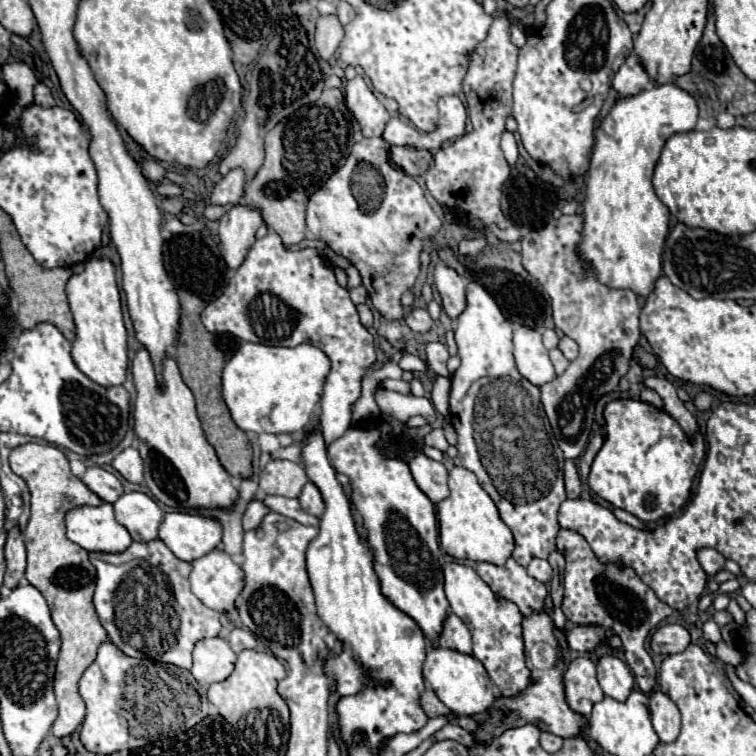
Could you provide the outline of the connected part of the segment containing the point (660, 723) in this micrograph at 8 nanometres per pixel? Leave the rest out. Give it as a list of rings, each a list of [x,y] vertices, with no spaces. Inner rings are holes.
[[[660,689],[650,691],[650,715],[652,715],[652,725],[654,725],[660,741],[670,743],[678,737],[680,711],[678,711],[676,703]]]

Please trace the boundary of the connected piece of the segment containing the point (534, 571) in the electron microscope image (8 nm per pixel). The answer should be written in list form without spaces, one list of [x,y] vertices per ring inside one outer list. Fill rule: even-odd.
[[[532,559],[528,563],[526,571],[528,571],[530,577],[534,577],[534,579],[538,579],[542,583],[548,583],[550,577],[552,577],[552,567],[550,567],[550,563],[546,559]]]

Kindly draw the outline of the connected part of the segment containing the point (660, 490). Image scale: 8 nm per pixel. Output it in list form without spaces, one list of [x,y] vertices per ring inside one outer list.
[[[634,399],[610,401],[604,407],[604,419],[606,441],[592,463],[590,489],[614,507],[636,515],[640,521],[656,523],[670,513],[682,511],[706,455],[706,443],[700,429],[690,441],[668,413]]]

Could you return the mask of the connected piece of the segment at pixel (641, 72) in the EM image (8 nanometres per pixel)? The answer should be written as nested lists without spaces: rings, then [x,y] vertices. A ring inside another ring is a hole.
[[[630,53],[624,59],[618,73],[614,75],[612,87],[616,89],[618,97],[622,97],[622,93],[638,93],[638,89],[652,87],[652,79],[648,77],[648,73],[636,53]]]

